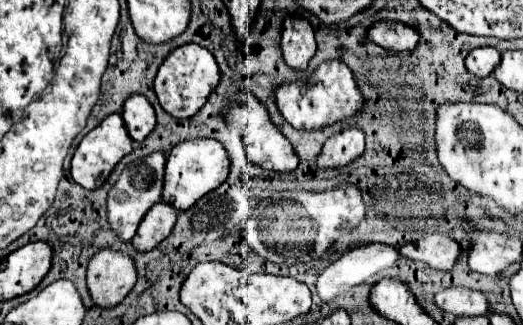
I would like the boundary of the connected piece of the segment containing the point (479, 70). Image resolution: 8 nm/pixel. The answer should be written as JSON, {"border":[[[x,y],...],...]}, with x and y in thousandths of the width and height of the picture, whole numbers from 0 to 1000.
{"border":[[[912,145],[889,182],[893,218],[916,243],[939,231],[943,212],[954,200],[954,188],[958,188],[958,163],[946,157],[943,145]]]}

